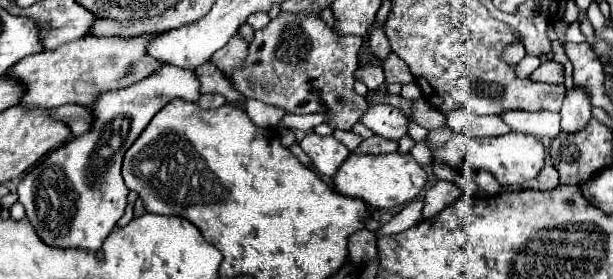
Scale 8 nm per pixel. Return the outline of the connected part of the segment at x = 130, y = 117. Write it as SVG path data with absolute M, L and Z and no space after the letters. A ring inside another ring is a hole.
M163 65L159 71L131 87L103 93L97 103L91 105L95 117L93 129L55 149L23 177L17 187L19 203L25 207L27 219L45 245L55 245L61 249L77 247L91 253L101 249L105 237L113 231L127 205L129 189L121 177L125 151L149 125L151 117L173 99L199 99L199 81L193 71ZM93 153L99 153L103 159L103 169L91 165Z

